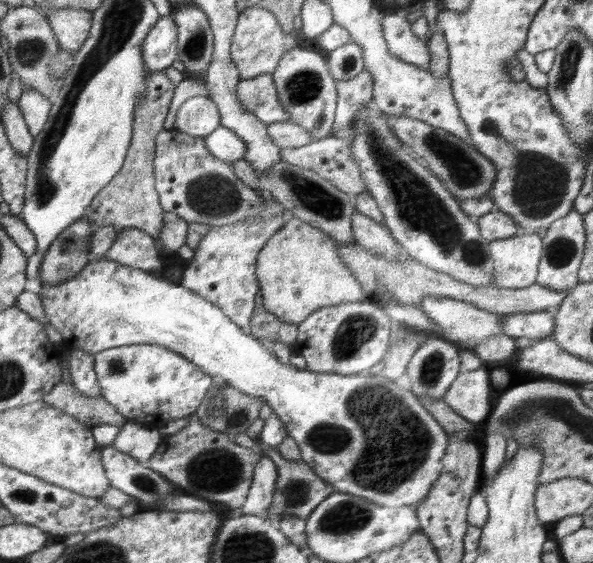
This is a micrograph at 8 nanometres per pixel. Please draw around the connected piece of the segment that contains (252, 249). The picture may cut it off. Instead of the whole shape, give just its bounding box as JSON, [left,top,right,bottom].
[180,199,289,328]

